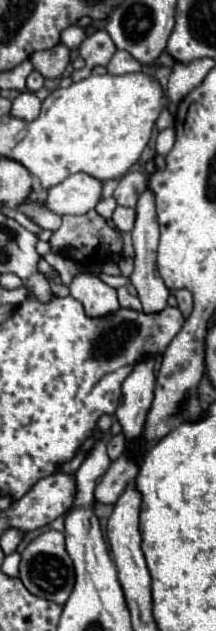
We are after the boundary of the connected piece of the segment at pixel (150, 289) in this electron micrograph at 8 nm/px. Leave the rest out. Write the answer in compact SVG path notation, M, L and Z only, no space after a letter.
M146 189L136 205L136 223L132 229L132 241L134 241L134 249L136 249L136 257L134 257L134 273L130 275L132 285L138 291L138 297L142 301L144 313L156 313L162 311L166 307L166 299L170 295L168 287L164 285L162 277L158 275L156 269L156 247L158 247L158 219L156 219L156 209L154 209L154 193L150 193L150 189Z

